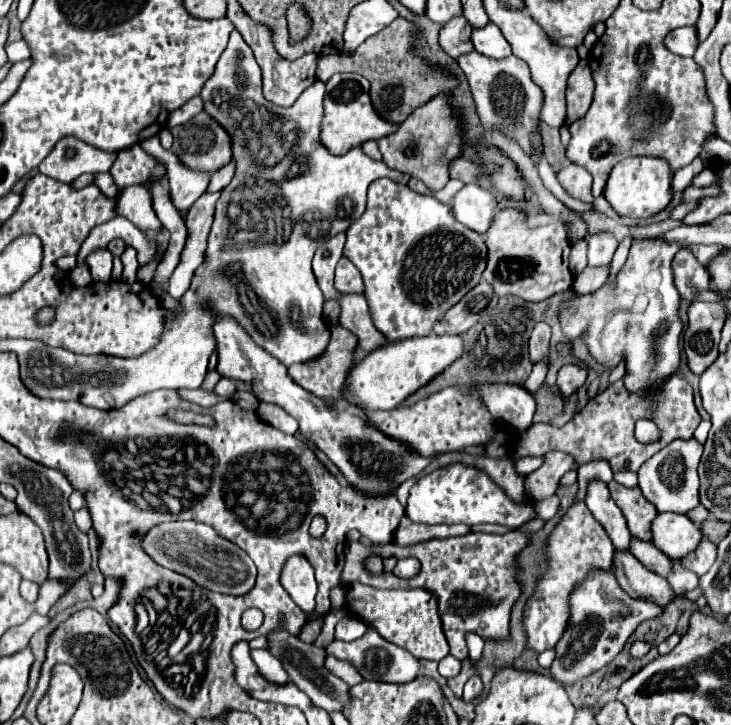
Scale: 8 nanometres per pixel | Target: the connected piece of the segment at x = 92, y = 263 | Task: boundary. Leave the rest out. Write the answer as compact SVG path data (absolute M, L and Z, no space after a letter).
M107 248L89 254L87 264L89 264L89 270L91 270L94 282L108 282L111 280L113 255Z

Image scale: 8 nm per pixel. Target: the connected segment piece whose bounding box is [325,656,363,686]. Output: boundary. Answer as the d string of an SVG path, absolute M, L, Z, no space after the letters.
M327 656L325 658L325 668L331 672L331 674L335 674L337 678L341 678L345 684L349 684L349 686L353 686L353 684L359 684L363 678L359 676L359 672L351 666L351 664L345 664L343 660L337 660L337 658L333 658L333 656Z

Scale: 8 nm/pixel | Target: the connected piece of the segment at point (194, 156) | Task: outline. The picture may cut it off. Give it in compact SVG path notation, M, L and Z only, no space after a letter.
M205 112L183 126L175 126L171 134L171 152L175 152L189 170L213 174L231 160L229 136L225 136L225 130Z

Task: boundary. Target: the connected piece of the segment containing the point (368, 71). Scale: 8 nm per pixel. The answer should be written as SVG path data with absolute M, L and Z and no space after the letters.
M397 18L393 20L387 28L381 32L369 36L353 54L329 54L329 56L319 56L317 58L317 78L327 82L335 72L357 72L365 76L371 82L371 102L377 114L393 124L401 124L415 108L427 104L433 96L441 94L443 90L451 90L457 86L453 78L447 78L443 74L429 74L429 68L425 62L415 58L411 54L411 26L403 20Z

